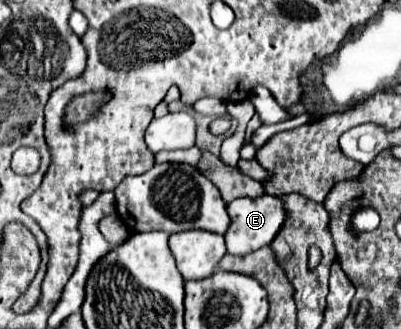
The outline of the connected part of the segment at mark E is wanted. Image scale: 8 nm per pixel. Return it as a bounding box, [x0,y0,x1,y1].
[224,195,288,255]

